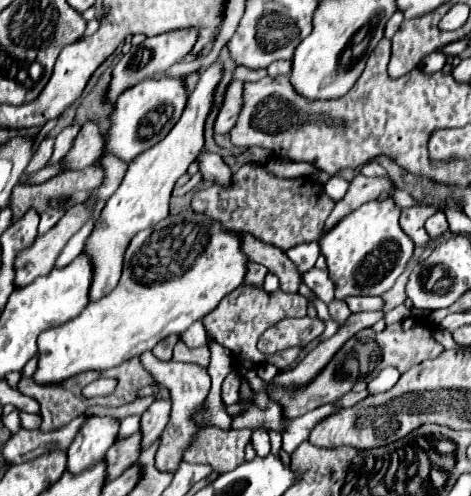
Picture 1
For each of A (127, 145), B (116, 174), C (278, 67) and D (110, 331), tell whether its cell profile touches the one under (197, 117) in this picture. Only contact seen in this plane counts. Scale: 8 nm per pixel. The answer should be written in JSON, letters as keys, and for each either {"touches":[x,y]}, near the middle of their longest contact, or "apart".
{"A":{"touches":[165,135]},"B":{"touches":[119,183]},"C":"apart","D":{"touches":[123,255]}}

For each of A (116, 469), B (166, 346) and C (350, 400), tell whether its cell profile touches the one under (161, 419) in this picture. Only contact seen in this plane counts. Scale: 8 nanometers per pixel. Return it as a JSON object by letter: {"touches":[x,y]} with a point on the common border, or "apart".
{"A":{"touches":[141,438]},"B":"apart","C":"apart"}

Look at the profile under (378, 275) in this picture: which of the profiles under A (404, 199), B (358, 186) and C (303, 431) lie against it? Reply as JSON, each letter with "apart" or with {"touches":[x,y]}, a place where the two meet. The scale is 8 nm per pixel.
{"A":{"touches":[395,202]},"B":{"touches":[349,215]},"C":"apart"}

